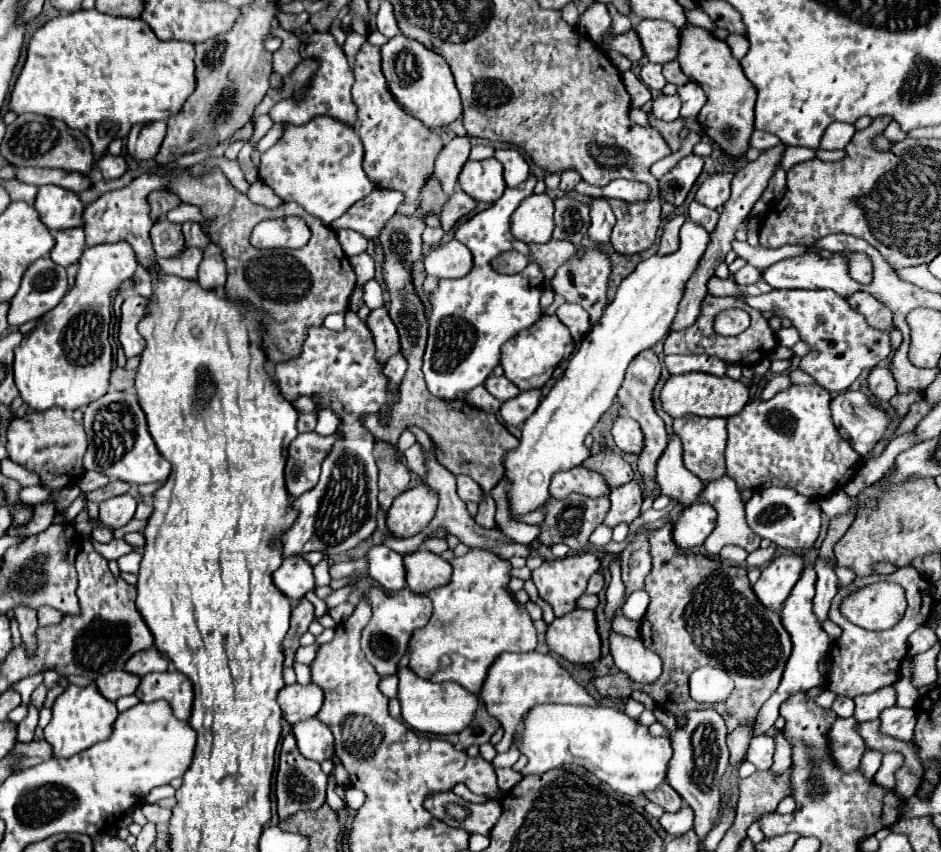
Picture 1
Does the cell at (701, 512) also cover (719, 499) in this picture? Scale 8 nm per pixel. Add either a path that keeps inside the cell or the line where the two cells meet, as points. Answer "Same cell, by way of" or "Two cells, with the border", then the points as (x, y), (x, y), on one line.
Two cells, with the border (699, 500), (712, 505), (718, 515), (716, 528), (710, 533), (710, 536), (704, 541), (703, 545)

